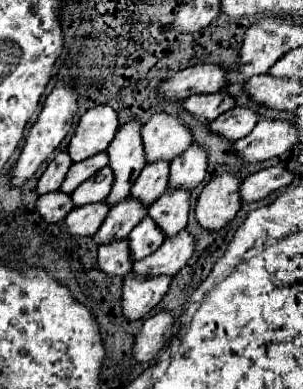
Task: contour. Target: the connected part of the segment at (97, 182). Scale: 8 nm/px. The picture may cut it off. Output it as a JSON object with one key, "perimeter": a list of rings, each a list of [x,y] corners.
{"perimeter":[[[103,167],[99,173],[93,175],[93,179],[81,183],[81,187],[71,195],[73,207],[83,207],[103,201],[111,193],[111,187],[113,187],[111,167]]]}

